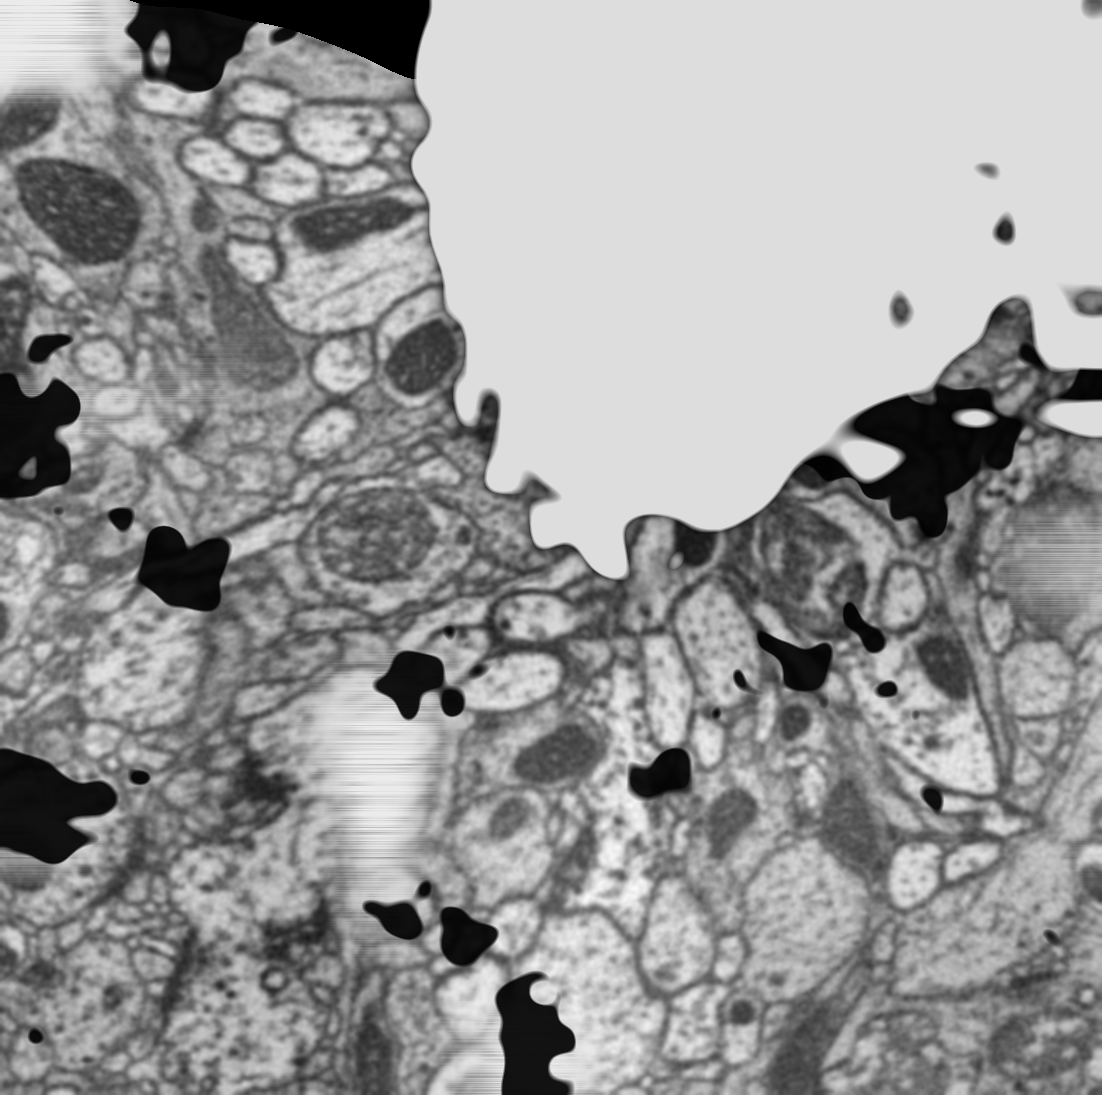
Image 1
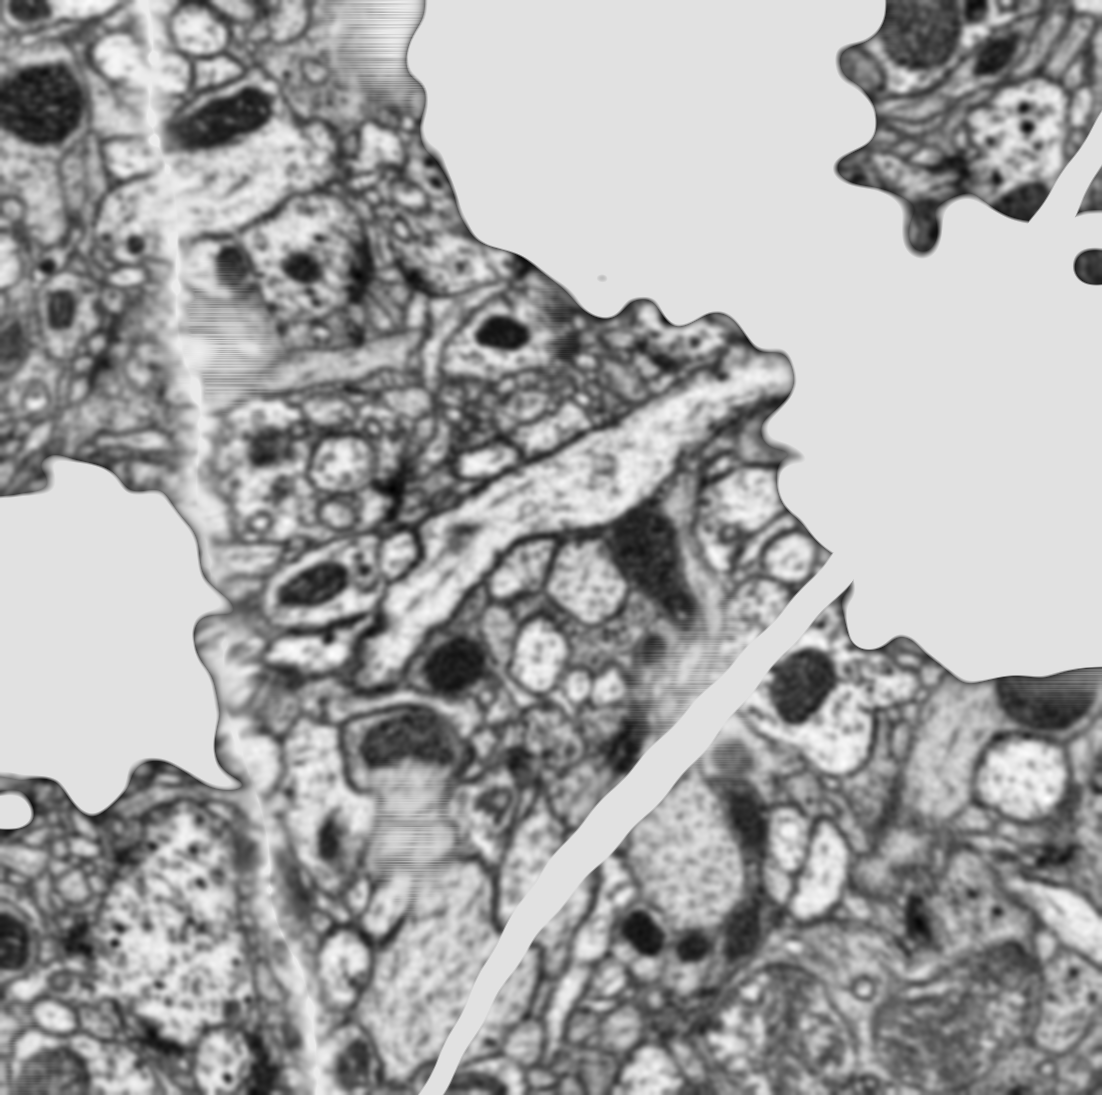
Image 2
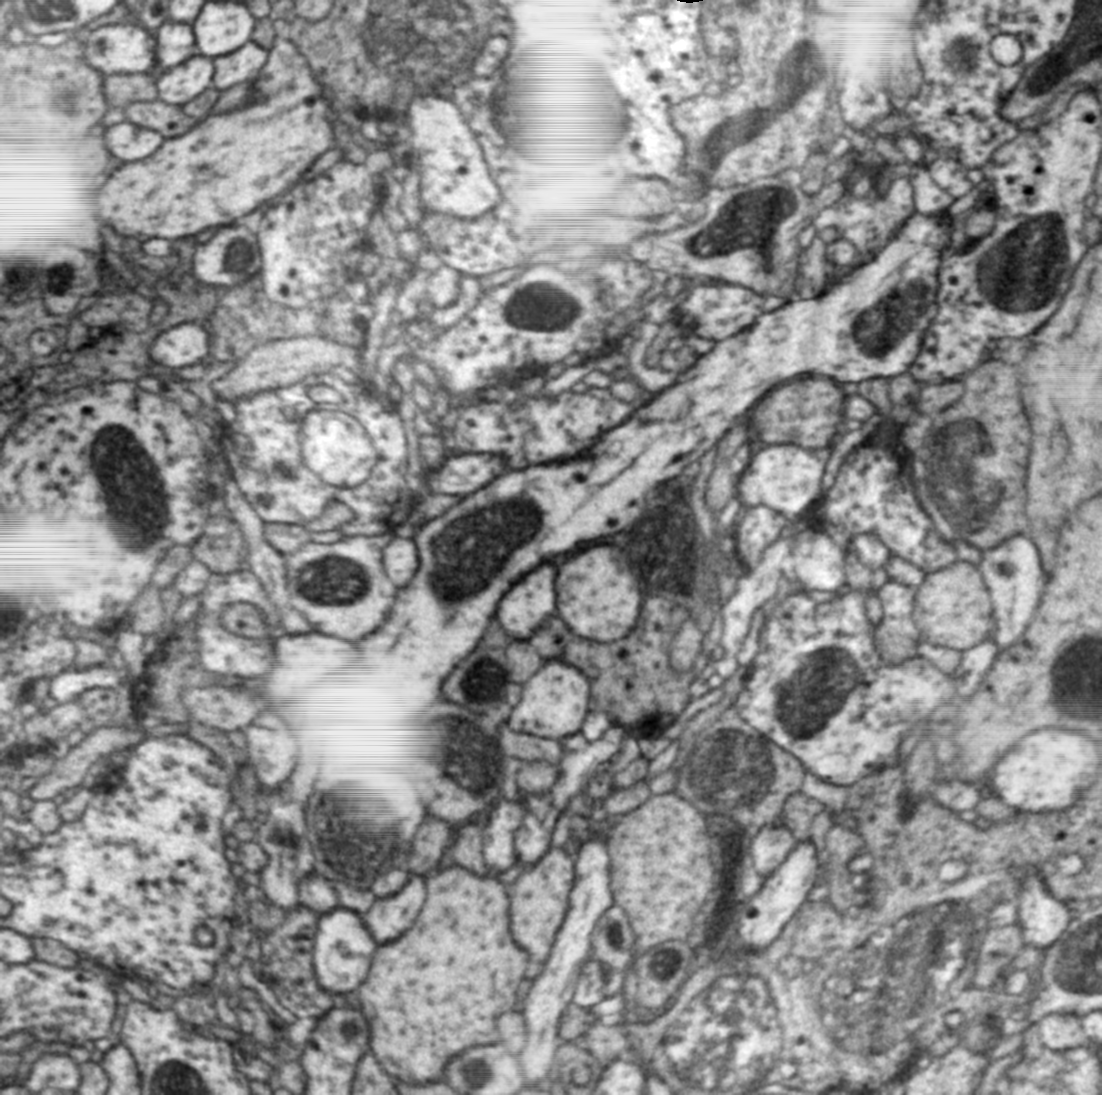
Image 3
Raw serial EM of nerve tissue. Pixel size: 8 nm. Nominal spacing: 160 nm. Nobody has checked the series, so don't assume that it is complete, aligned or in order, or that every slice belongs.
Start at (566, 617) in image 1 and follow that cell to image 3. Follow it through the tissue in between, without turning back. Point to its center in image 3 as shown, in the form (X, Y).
(400, 558)

